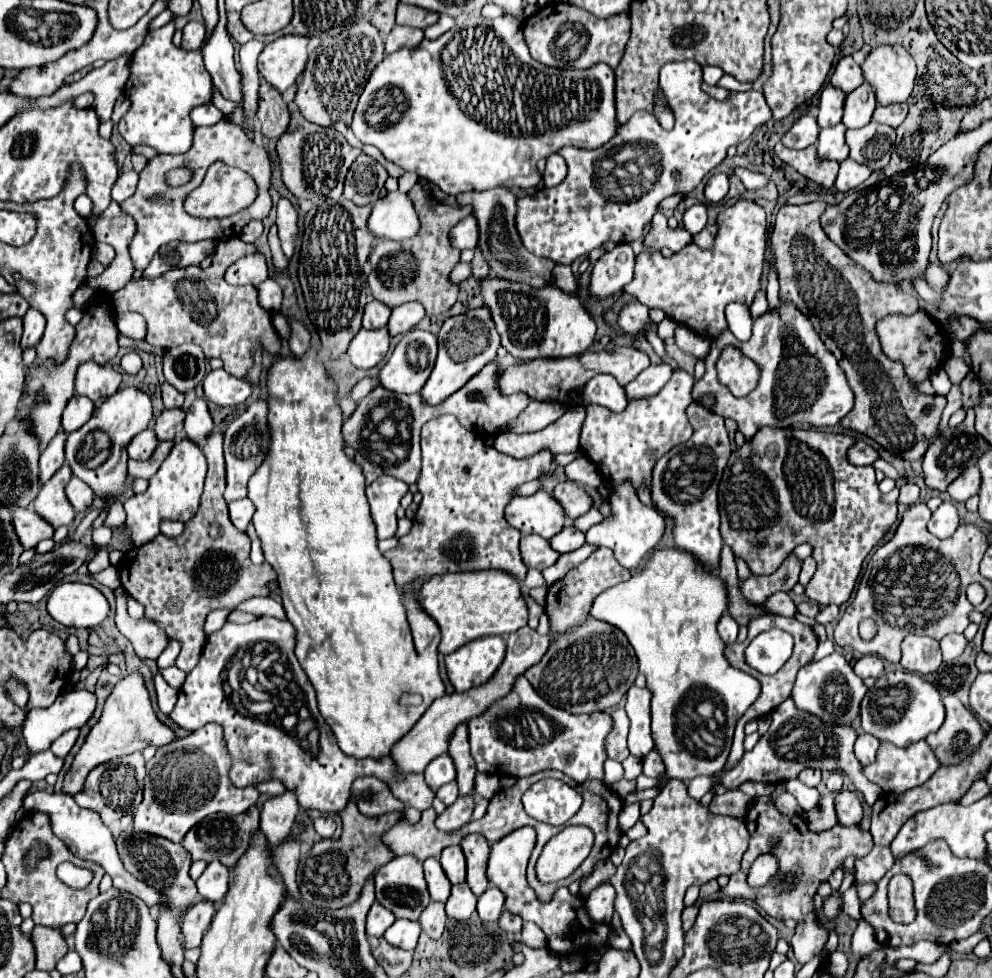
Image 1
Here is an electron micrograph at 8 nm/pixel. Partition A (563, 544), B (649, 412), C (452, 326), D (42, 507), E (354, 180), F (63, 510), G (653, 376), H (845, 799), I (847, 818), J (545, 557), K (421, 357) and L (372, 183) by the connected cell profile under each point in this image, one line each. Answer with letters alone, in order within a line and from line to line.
A
B
C
D F
E L
G
H I
J
K

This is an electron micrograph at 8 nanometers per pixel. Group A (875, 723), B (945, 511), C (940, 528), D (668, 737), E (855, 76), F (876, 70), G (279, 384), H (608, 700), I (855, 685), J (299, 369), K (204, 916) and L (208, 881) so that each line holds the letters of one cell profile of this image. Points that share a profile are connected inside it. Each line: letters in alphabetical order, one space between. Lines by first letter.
A
B C
D
E
F
G J
H
I
K
L

